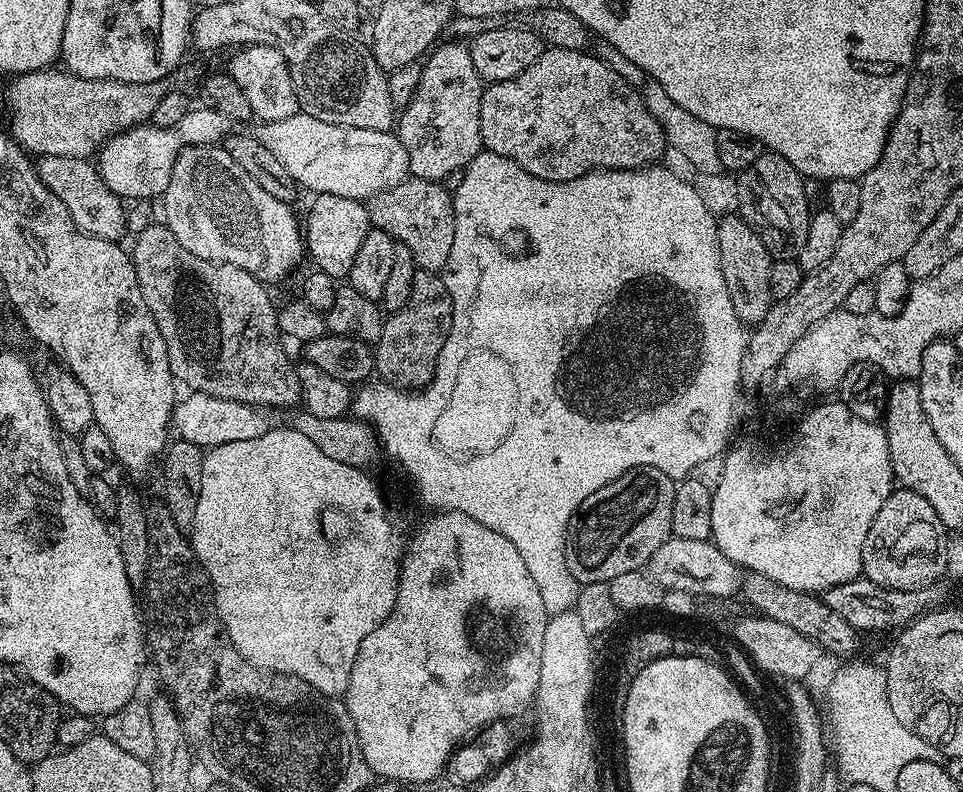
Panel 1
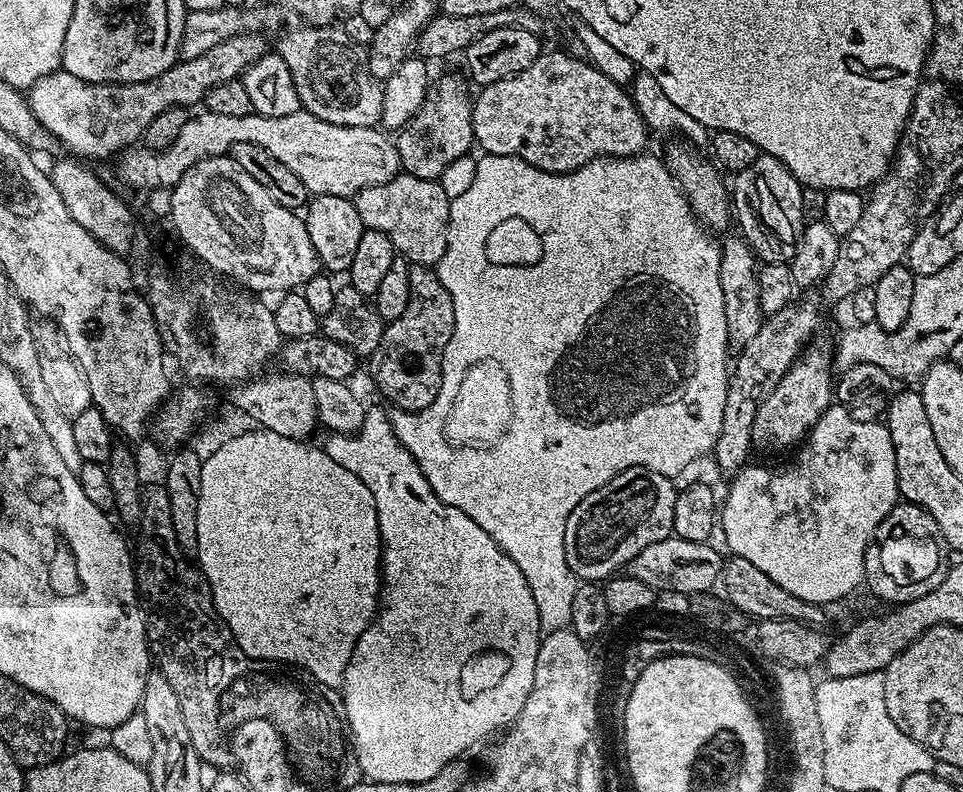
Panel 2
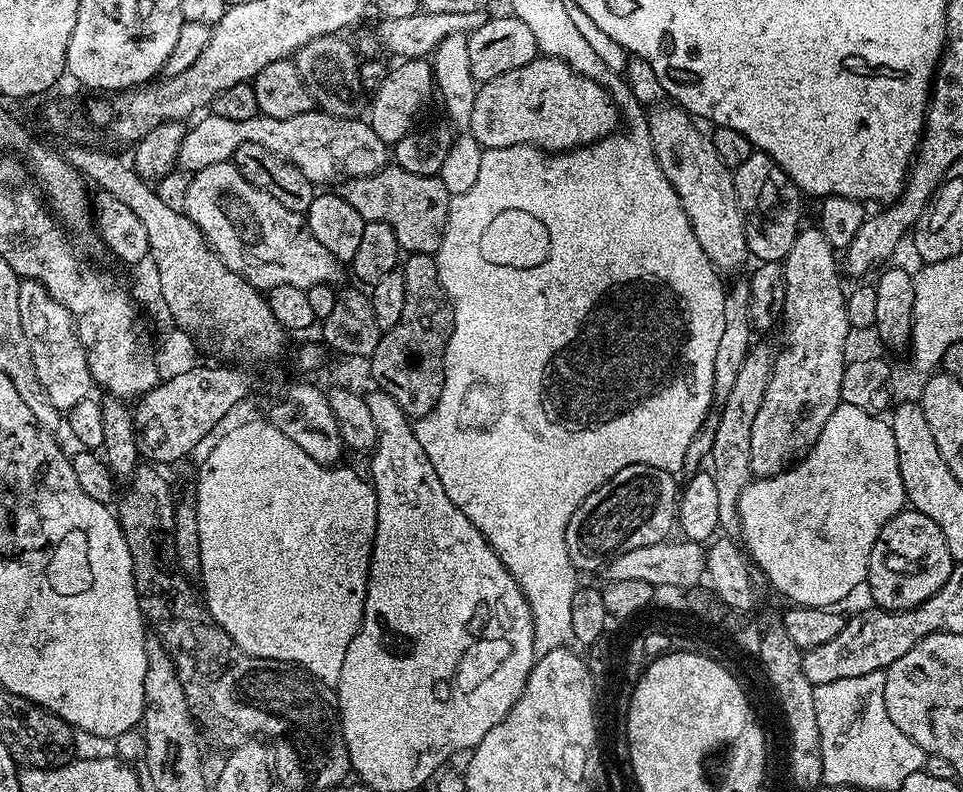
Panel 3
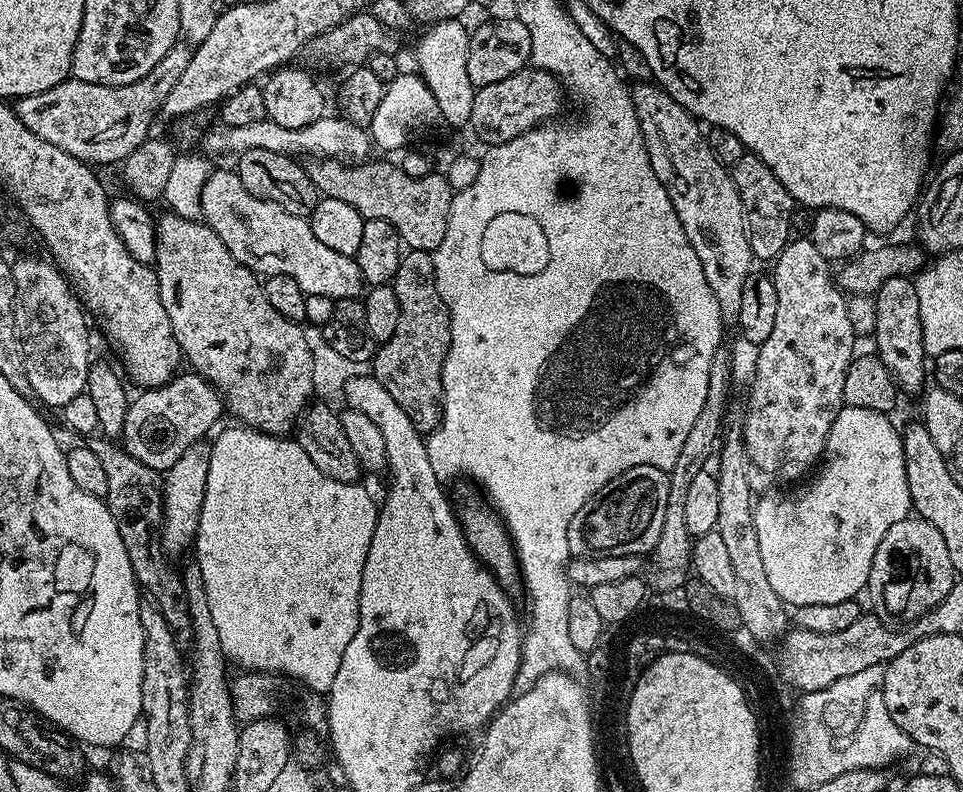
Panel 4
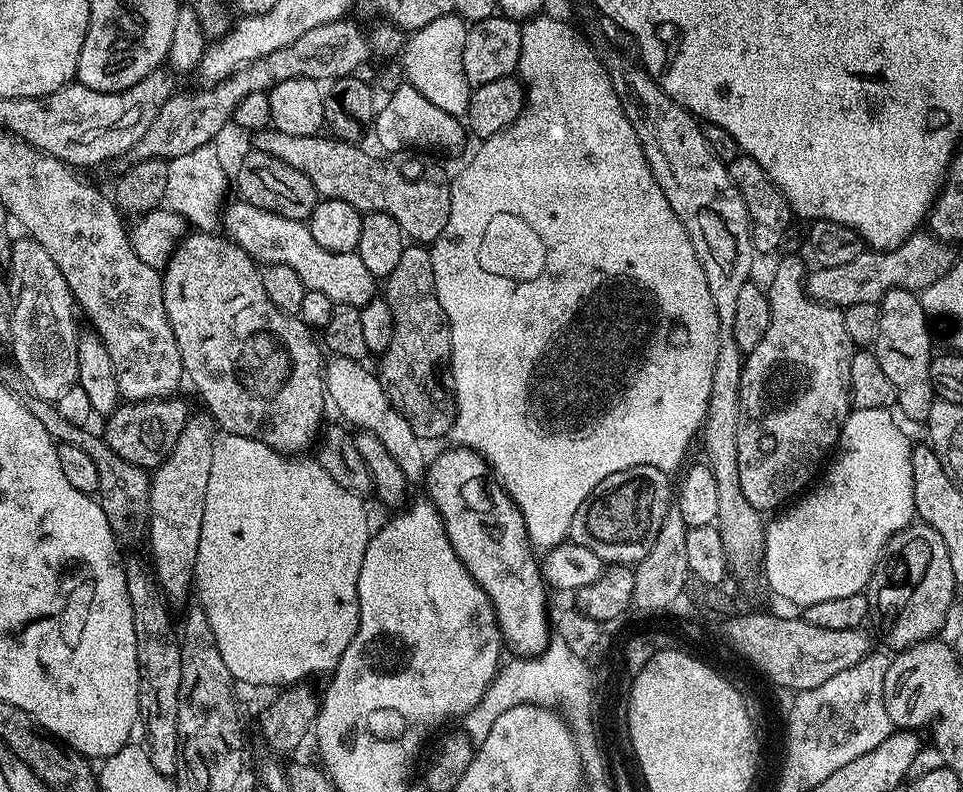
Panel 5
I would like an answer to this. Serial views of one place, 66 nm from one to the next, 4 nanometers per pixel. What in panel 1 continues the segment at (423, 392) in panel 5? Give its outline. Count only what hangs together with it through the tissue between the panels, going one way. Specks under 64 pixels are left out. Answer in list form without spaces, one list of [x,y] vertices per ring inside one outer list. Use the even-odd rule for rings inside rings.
[[[417,270],[406,306],[385,319],[382,334],[375,342],[375,375],[383,383],[405,390],[427,385],[436,374],[438,354],[442,354],[451,325],[452,299],[446,290],[443,275]]]

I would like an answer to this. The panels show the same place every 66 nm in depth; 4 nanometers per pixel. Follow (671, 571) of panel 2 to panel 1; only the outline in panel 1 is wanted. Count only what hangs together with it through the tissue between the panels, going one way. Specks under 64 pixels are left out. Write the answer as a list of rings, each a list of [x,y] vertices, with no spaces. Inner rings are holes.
[[[677,536],[662,542],[662,546],[654,550],[646,565],[648,575],[659,588],[672,594],[686,592],[692,598],[732,592],[733,588],[738,587],[737,568],[738,565],[730,562],[730,558],[726,558],[726,554],[722,554],[722,550],[718,550],[718,546],[711,539],[695,540]]]

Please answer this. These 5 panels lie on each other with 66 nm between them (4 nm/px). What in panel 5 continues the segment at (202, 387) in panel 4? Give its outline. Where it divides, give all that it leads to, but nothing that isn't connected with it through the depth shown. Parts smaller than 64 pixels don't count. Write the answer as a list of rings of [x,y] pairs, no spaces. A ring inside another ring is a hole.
[[[180,398],[124,402],[103,421],[102,435],[114,454],[126,458],[126,462],[137,464],[139,468],[154,470],[166,462],[170,450],[174,450],[174,444],[178,442],[189,415],[190,409]]]

